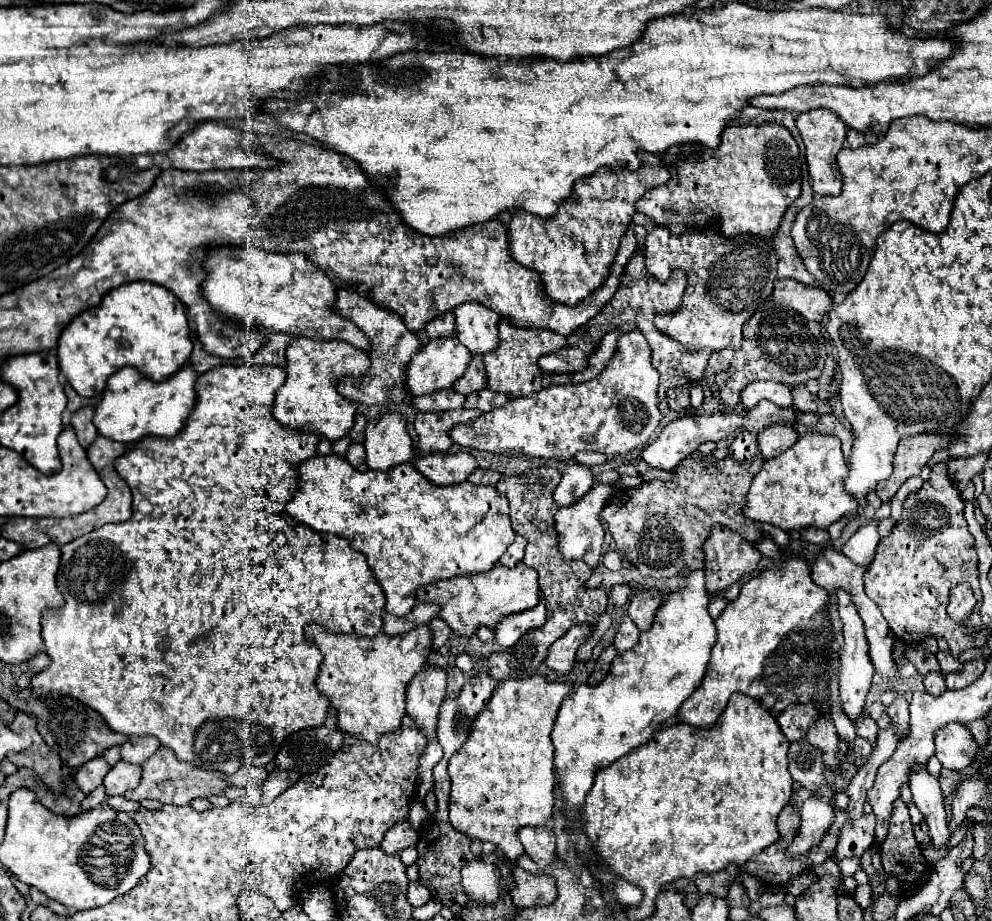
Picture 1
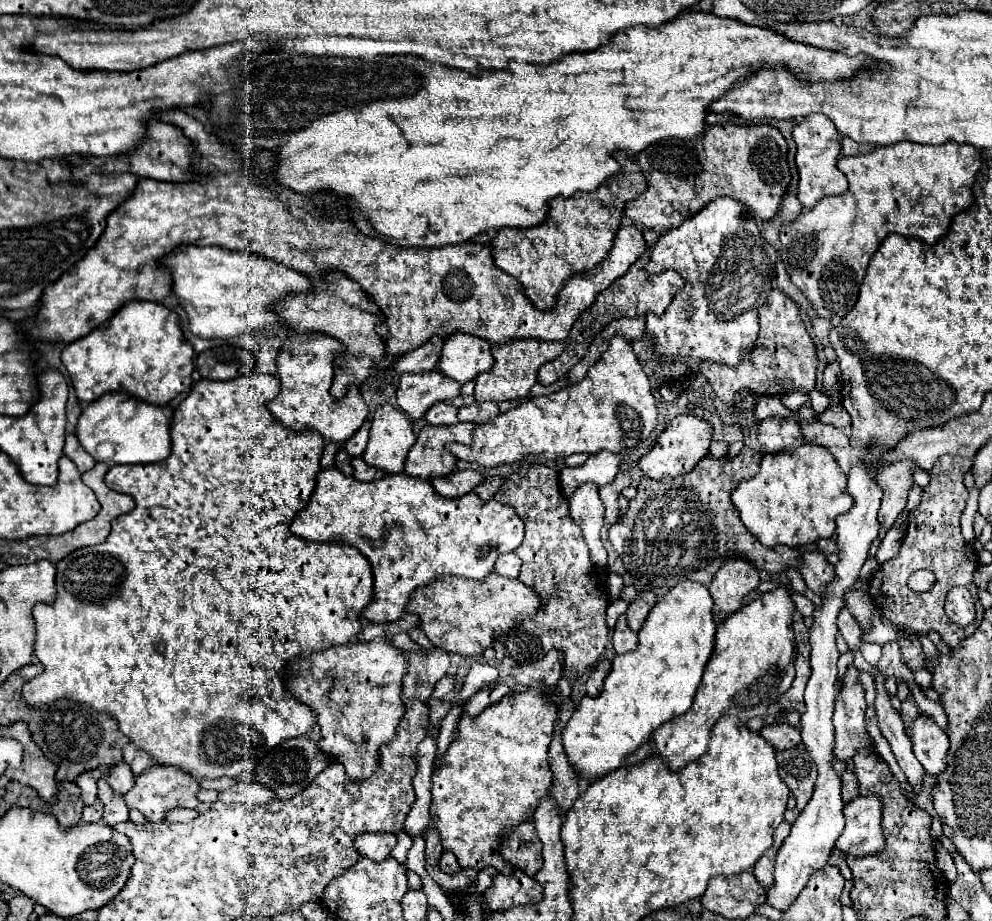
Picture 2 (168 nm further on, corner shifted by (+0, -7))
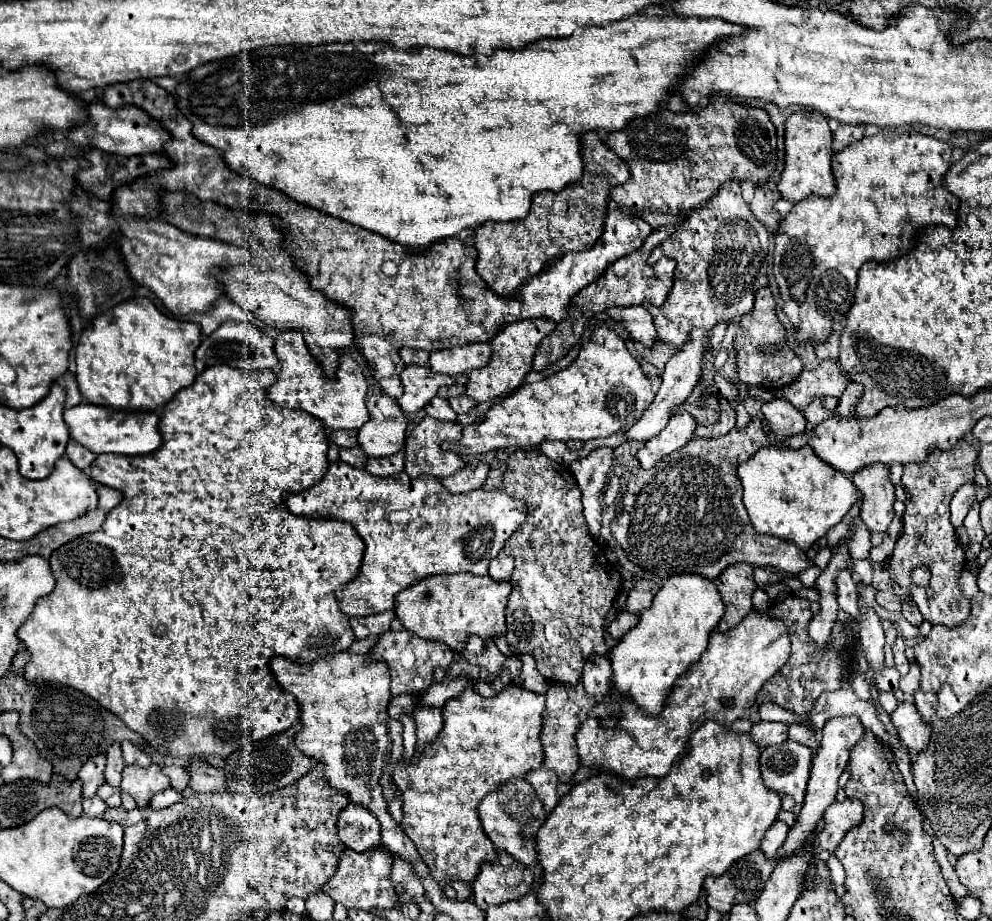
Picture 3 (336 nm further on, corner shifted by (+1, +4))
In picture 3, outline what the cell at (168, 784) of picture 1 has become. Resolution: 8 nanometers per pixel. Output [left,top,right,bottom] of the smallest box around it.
[120,765,170,807]

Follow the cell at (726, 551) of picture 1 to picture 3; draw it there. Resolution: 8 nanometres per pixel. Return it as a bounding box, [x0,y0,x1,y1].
[716,563,756,631]

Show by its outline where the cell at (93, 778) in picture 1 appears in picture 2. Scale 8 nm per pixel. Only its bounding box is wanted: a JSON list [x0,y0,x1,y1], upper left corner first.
[75,768,105,806]

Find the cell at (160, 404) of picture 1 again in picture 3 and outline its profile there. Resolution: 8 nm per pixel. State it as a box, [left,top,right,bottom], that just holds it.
[64,401,162,457]

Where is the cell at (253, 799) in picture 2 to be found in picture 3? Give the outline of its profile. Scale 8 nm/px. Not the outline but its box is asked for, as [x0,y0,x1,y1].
[186,763,226,793]

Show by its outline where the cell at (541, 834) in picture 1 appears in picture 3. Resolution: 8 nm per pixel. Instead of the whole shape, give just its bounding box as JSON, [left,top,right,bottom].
[478,777,548,867]

